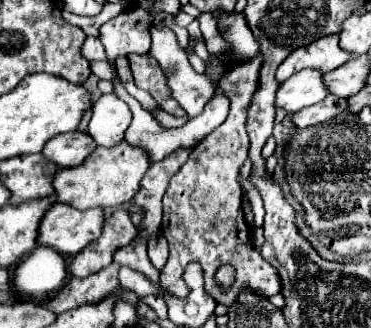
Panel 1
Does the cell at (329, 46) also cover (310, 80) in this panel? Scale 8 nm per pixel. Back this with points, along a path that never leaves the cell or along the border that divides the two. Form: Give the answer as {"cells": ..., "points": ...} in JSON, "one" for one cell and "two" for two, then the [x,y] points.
{"cells":"two","points":[[280,83],[287,80],[288,77],[293,76],[293,74],[296,74],[297,72],[306,69],[316,70],[322,72],[324,75]]}

